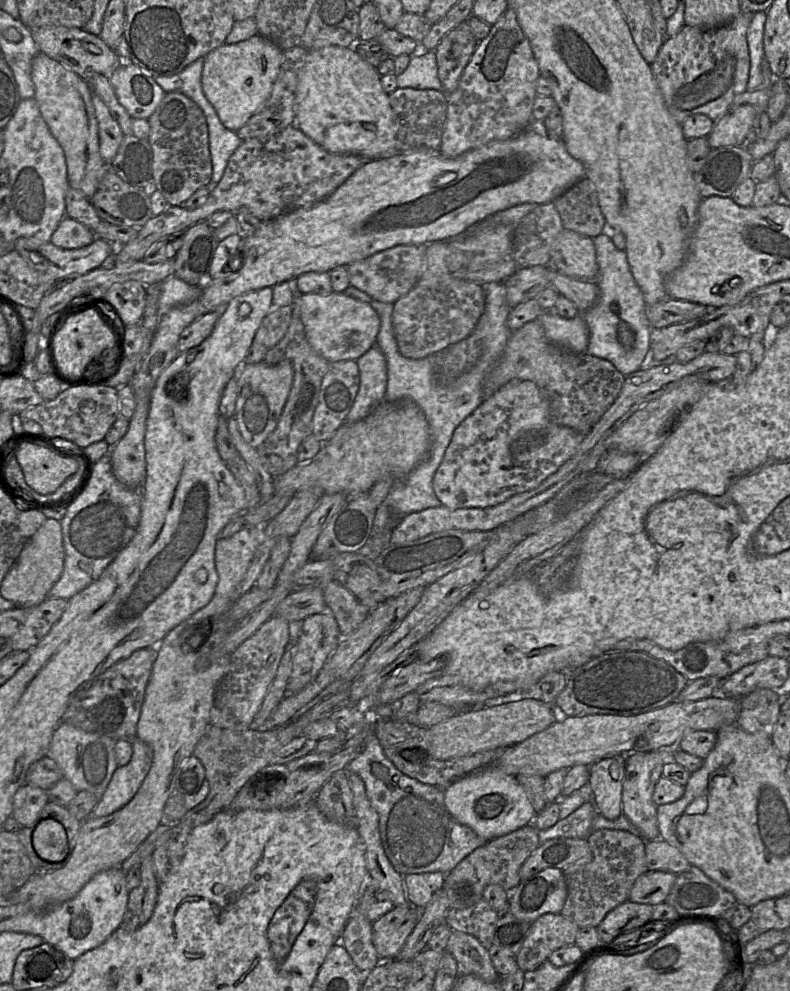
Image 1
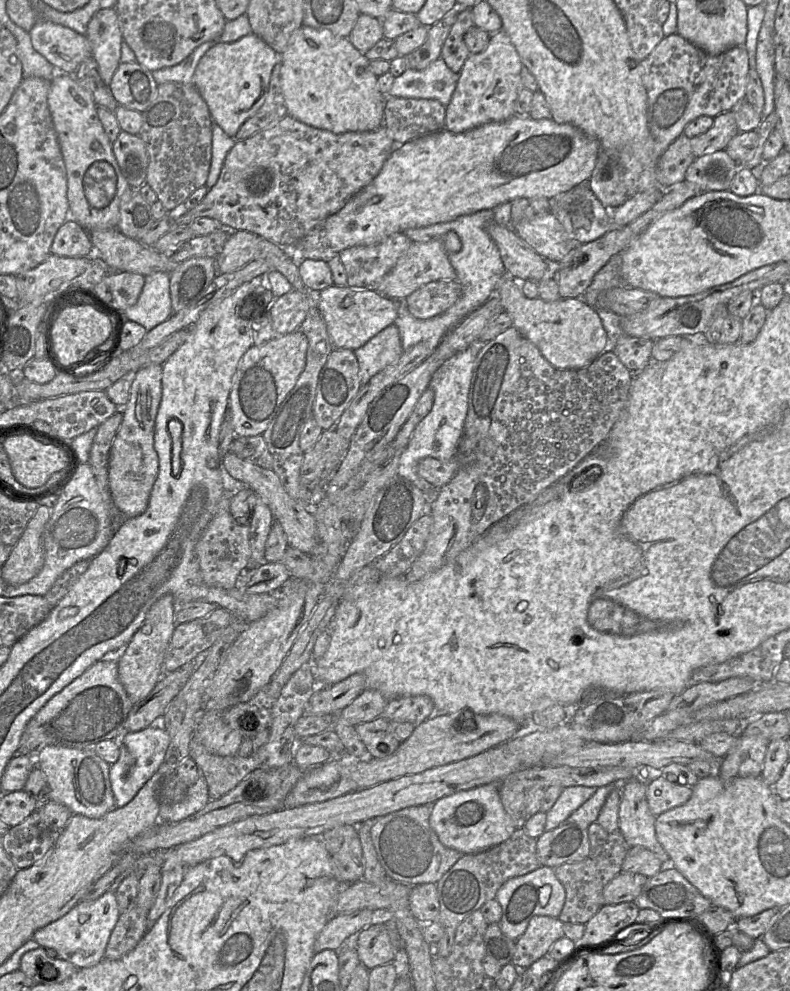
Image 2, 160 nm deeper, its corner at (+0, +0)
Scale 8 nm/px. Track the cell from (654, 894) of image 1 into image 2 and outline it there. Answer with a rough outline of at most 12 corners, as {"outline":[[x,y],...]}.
{"outline":[[620,872],[603,889],[604,905],[634,901],[647,880]]}

